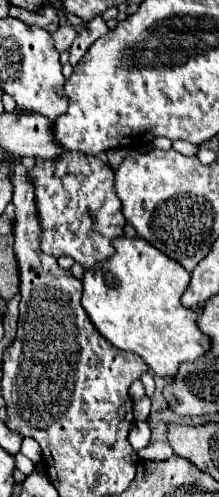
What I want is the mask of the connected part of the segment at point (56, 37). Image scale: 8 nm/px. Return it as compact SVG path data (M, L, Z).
M65 25L65 27L59 27L55 33L53 33L53 41L55 41L55 49L59 51L59 53L63 53L63 51L67 51L69 47L71 47L71 43L73 43L73 39L75 39L75 29L71 27L71 25Z

